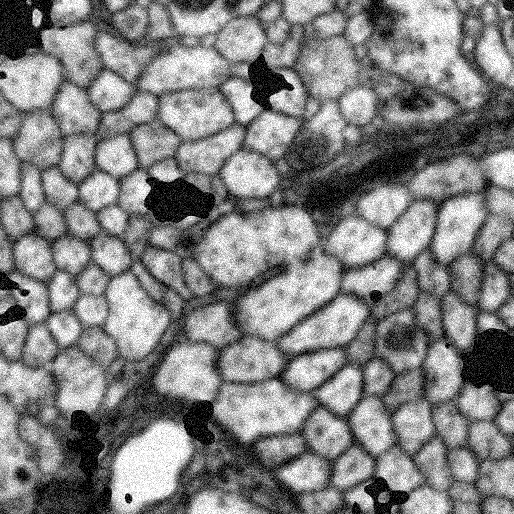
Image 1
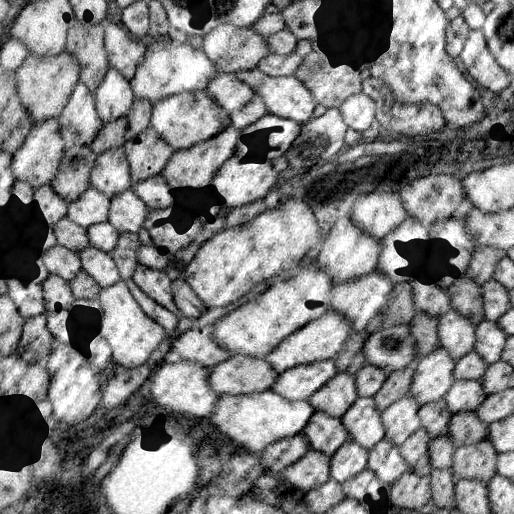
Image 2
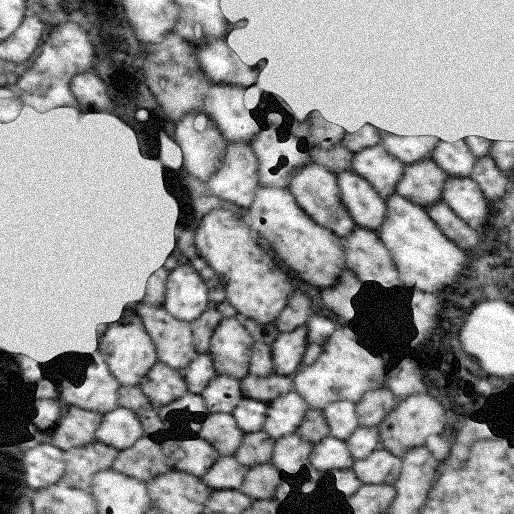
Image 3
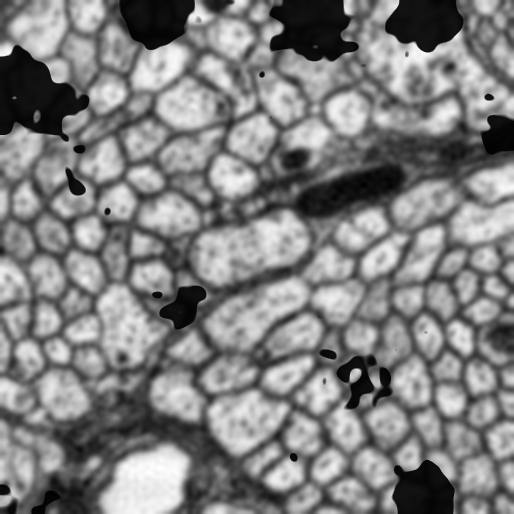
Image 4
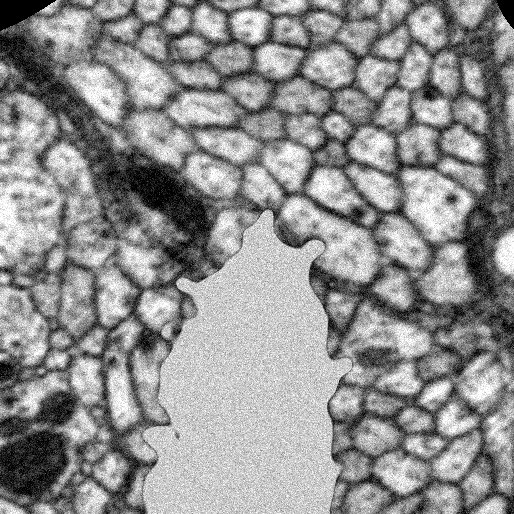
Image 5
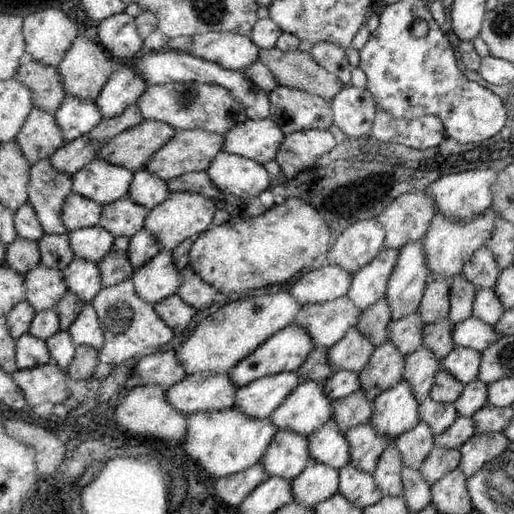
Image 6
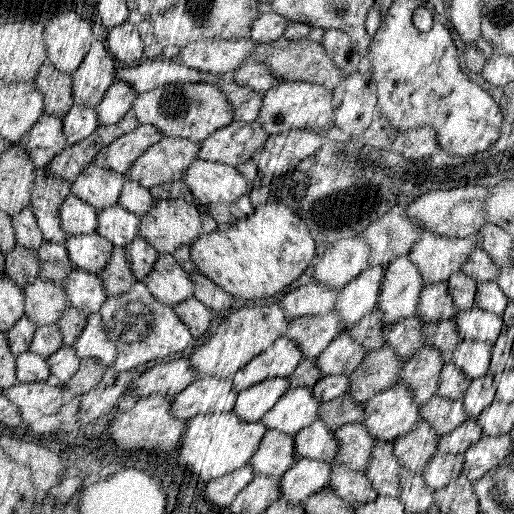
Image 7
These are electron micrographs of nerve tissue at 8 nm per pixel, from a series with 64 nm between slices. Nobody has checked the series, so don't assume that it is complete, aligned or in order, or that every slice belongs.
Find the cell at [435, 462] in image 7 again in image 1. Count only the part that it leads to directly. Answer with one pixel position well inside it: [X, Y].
[487, 442]

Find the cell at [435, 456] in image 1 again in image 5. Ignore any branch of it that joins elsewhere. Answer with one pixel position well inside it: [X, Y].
[392, 45]

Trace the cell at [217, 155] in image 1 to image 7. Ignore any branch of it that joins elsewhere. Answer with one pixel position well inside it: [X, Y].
[166, 162]

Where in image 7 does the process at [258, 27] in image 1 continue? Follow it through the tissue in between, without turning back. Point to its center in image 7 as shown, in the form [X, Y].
[221, 57]

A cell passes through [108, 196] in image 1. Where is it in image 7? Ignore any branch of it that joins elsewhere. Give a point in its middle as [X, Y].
[78, 218]

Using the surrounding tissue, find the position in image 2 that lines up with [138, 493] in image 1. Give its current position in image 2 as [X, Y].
[147, 494]

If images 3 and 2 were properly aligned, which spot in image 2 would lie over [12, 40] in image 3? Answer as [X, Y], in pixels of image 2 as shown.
[485, 55]

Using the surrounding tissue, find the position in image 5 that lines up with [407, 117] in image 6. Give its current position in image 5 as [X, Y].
[65, 190]

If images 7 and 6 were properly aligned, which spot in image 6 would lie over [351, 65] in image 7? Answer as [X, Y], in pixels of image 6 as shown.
[342, 78]

